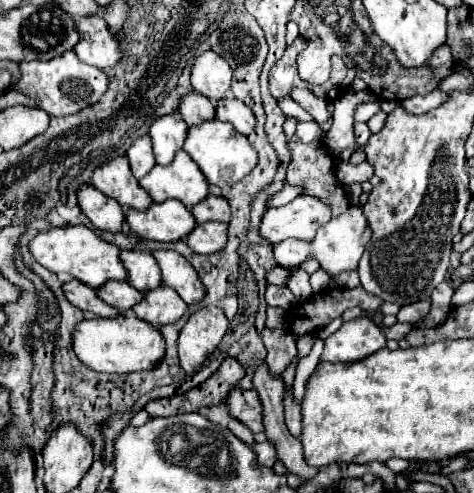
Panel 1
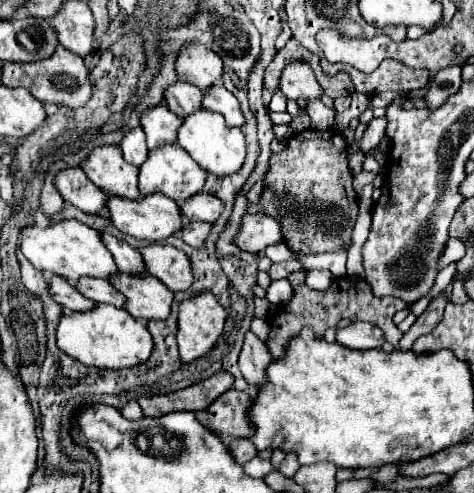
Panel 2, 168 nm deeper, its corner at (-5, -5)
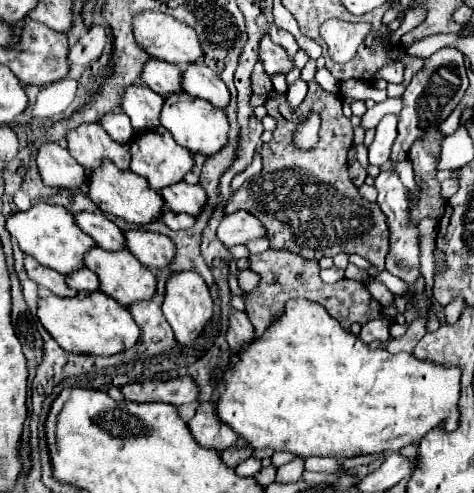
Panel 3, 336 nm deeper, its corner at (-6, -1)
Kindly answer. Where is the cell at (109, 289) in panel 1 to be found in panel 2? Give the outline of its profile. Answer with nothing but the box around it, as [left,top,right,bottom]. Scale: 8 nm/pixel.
[75,277,125,307]

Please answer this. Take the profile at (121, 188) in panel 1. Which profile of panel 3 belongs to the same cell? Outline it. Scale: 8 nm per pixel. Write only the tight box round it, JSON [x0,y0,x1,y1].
[68,125,130,171]

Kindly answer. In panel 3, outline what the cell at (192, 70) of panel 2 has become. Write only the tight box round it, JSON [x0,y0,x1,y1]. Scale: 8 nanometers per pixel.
[134,11,204,67]

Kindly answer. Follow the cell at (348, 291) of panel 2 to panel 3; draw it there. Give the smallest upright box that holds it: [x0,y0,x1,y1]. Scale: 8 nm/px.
[246,249,390,337]

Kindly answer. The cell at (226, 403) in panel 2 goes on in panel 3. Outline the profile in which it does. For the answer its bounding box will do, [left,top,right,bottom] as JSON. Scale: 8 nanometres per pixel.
[188,401,240,451]

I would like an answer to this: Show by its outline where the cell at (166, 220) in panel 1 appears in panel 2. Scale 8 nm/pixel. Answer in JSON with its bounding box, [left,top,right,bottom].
[107,193,181,243]

